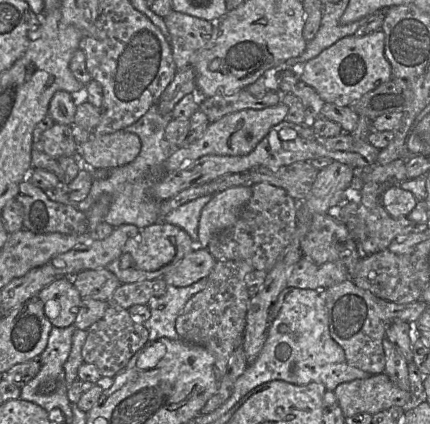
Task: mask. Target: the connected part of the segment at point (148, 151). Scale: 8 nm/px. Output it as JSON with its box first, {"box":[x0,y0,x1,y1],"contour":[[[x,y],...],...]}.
{"box":[76,105,174,230],"contour":[[[152,105],[144,116],[124,130],[136,134],[141,141],[141,150],[138,156],[130,163],[109,169],[106,178],[93,180],[88,196],[76,207],[86,213],[103,194],[111,196],[111,205],[104,221],[113,227],[123,224],[133,224],[140,230],[160,220],[160,201],[151,196],[151,189],[166,173],[163,171],[164,162],[174,151],[174,145],[165,138],[165,128],[172,119],[171,115],[162,115],[158,105]]]}

